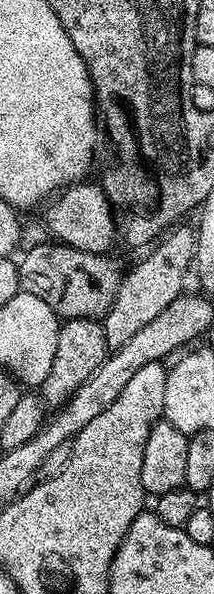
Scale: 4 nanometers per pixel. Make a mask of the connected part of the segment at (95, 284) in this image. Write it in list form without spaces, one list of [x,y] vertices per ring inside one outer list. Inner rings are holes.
[[[57,241],[49,242],[36,244],[23,259],[17,260],[22,291],[32,297],[40,297],[40,301],[44,301],[44,305],[51,307],[63,320],[101,320],[108,313],[108,309],[112,309],[112,301],[116,301],[116,293],[122,284],[123,268],[118,268],[117,261],[110,259],[109,254],[97,255],[75,247],[68,247]]]

